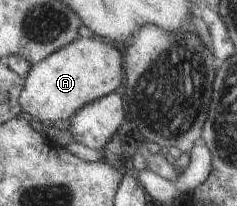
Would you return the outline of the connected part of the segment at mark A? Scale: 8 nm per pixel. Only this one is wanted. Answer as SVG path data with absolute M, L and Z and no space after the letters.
M95 36L80 38L31 67L19 97L20 108L42 123L63 123L88 104L114 93L123 75L123 57L113 45Z

